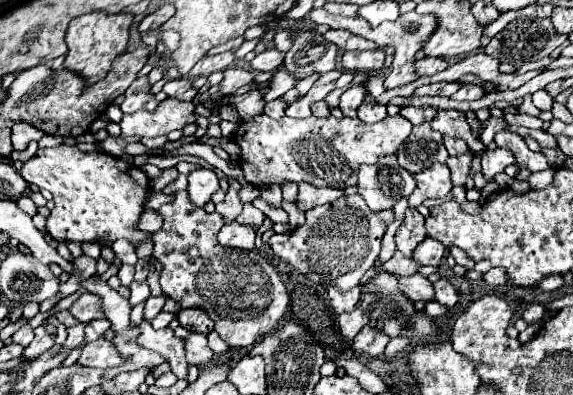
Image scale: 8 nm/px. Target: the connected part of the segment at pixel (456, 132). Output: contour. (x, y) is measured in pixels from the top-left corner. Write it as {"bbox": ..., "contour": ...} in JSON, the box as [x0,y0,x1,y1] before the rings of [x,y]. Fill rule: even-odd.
{"bbox":[431,110,486,153],"contour":[[[439,110],[437,116],[431,120],[431,126],[433,126],[433,130],[439,130],[443,136],[463,138],[475,153],[486,151],[482,141],[473,136],[471,126],[467,124],[465,116],[459,110]]]}

